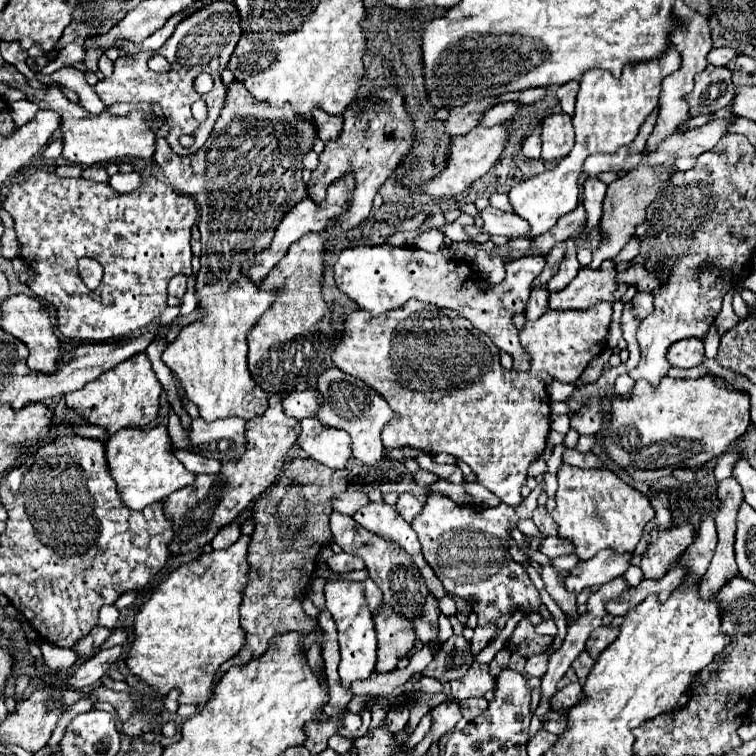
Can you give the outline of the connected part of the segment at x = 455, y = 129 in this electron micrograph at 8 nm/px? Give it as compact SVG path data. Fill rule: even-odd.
M491 97L491 99L479 99L479 101L471 101L465 103L463 107L455 107L451 109L449 119L445 121L445 129L449 135L465 135L469 133L473 127L479 125L479 121L483 119L485 111L499 103L499 97Z

